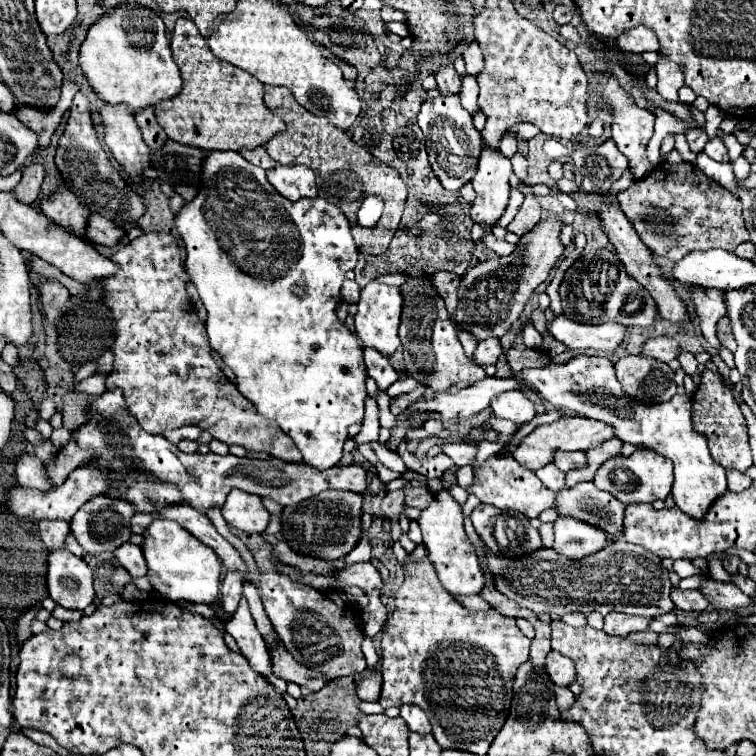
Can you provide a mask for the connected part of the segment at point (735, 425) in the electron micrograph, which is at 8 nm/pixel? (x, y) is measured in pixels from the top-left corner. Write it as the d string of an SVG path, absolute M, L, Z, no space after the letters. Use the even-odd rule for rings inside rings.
M704 370L702 382L692 396L692 424L698 434L704 434L708 438L708 446L712 452L712 458L724 468L734 468L744 472L752 466L752 452L748 444L748 432L746 432L746 420L742 416L740 406L734 402L732 392L724 386L722 378L716 376L710 370Z

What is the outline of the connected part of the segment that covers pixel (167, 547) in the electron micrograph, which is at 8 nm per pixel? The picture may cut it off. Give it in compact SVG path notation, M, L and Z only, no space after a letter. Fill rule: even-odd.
M154 518L142 536L144 536L142 552L148 562L148 578L158 594L162 594L172 602L192 600L192 602L212 604L218 600L222 562L212 548L204 546L178 522L164 518Z

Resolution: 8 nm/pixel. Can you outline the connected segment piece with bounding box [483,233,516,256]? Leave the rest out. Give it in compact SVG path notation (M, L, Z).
M493 234L485 235L483 238L485 246L499 256L509 255L515 248L515 244L507 242L505 239L497 239Z

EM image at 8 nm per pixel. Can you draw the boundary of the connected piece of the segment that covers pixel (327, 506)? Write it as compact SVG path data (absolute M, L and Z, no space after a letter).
M324 490L324 494L308 498L308 502L282 508L282 536L298 554L324 560L344 558L362 536L362 504L364 500L356 492Z

